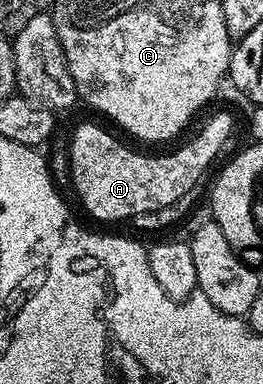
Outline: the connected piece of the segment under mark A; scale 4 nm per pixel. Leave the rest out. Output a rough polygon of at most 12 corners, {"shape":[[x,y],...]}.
{"shape":[[219,110],[172,154],[130,150],[83,122],[67,150],[75,194],[126,223],[200,185],[230,140]]}

